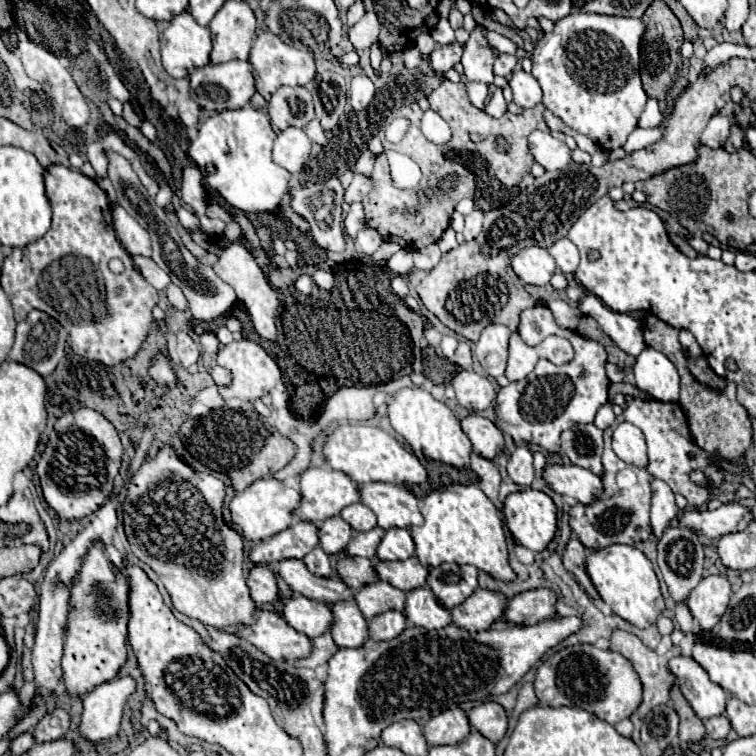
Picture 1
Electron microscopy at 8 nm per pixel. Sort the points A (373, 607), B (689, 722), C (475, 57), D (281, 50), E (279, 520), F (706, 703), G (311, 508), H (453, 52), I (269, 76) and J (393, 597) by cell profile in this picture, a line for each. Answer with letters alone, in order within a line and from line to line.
A J
B
C
D I
E
F
G
H

